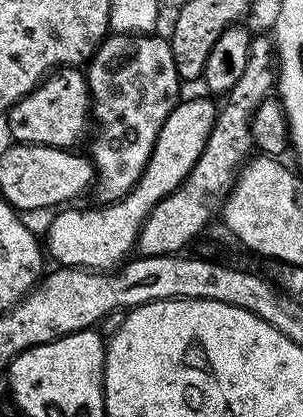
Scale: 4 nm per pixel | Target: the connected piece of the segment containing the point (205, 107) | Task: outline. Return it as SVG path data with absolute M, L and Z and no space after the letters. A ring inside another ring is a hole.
M206 95L203 96L196 100L180 99L169 118L165 118L165 126L161 126L157 134L153 154L149 154L149 162L141 178L127 195L111 204L95 206L99 208L67 206L52 215L56 216L47 228L45 248L50 259L52 256L56 260L56 265L64 268L89 268L92 272L111 272L132 255L139 243L141 226L151 215L153 206L157 206L157 202L164 200L169 193L182 188L183 181L193 166L197 166L197 158L201 158L205 150L205 142L209 142L217 104L216 101L206 100L211 99Z

